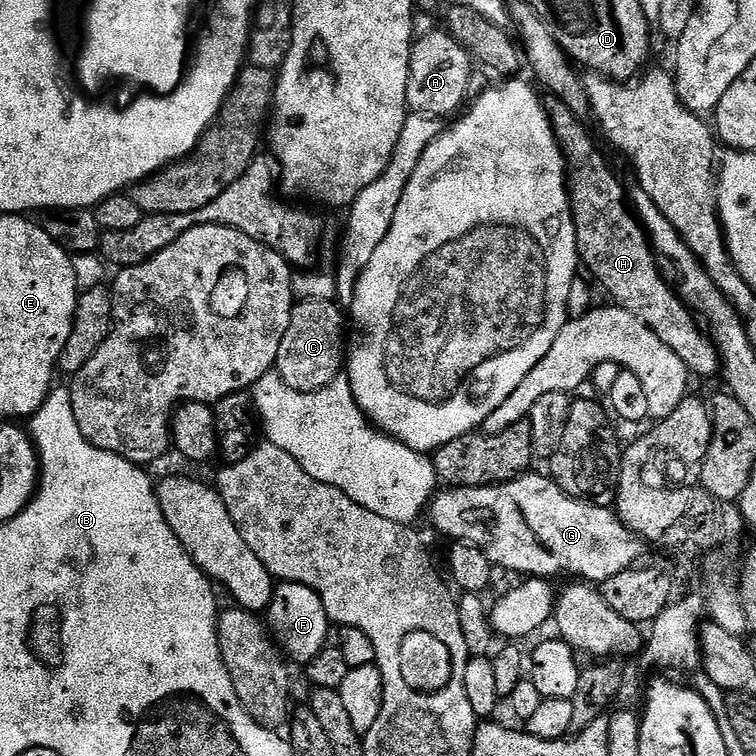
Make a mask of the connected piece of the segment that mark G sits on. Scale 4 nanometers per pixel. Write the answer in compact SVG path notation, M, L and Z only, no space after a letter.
M525 474L517 480L511 480L506 484L491 484L485 488L454 488L437 491L433 496L430 505L430 516L432 512L432 524L444 536L449 536L449 541L473 544L497 569L505 568L508 572L525 572L523 575L528 578L553 578L552 576L572 576L568 578L579 578L584 582L603 582L614 578L614 574L622 574L626 570L637 567L641 563L640 555L646 548L645 541L641 540L636 533L628 529L628 525L620 521L611 507L603 508L600 505L589 503L586 499L572 499L563 492L552 479L551 475L532 476Z

